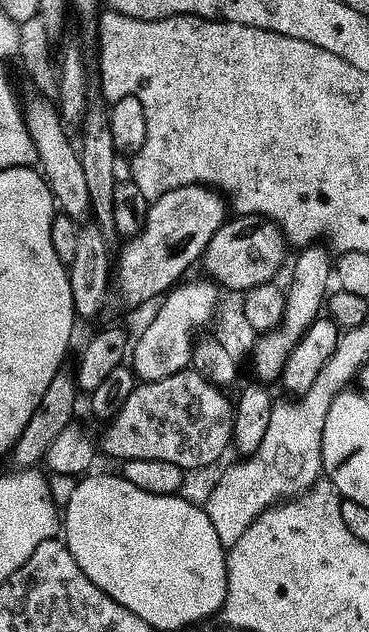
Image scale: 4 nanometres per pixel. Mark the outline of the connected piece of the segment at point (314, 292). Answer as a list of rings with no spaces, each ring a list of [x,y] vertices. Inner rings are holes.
[[[319,243],[312,244],[298,255],[300,257],[293,271],[293,281],[291,287],[288,286],[287,289],[286,313],[282,324],[275,331],[271,331],[258,340],[253,354],[254,378],[264,385],[272,385],[273,382],[276,384],[282,378],[292,353],[306,335],[307,330],[320,319],[330,292],[329,285],[333,283],[333,255],[326,246]]]

